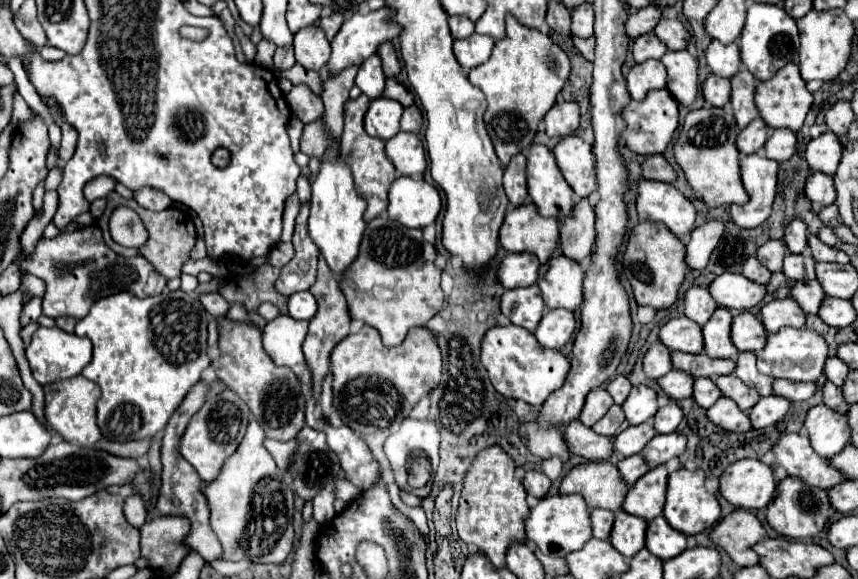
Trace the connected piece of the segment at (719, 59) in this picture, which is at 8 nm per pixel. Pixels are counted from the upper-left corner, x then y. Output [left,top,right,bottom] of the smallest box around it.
[705,40,741,78]

